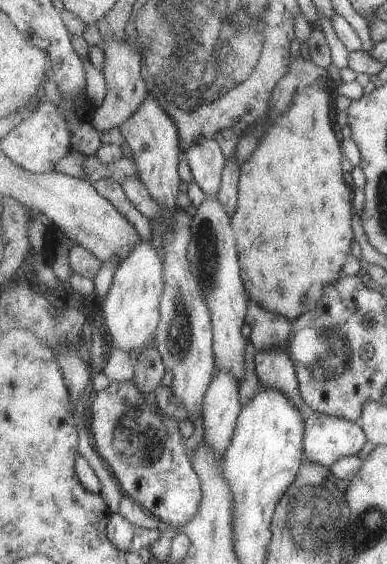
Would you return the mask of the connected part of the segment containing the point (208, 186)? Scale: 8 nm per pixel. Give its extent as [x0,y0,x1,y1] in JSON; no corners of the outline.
[185,138,227,200]

